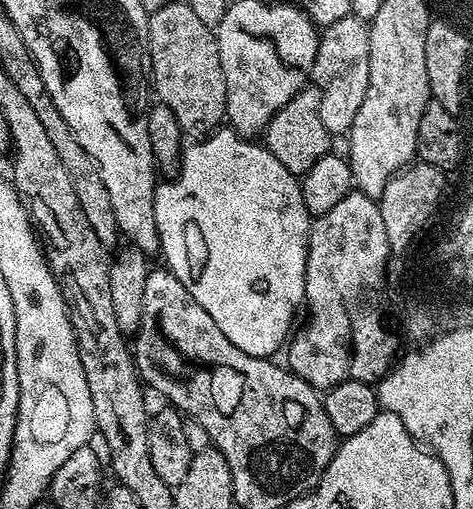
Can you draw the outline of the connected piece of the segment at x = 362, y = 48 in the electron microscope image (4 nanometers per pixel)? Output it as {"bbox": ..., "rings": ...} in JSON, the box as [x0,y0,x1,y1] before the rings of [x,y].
{"bbox":[309,16,370,136],"rings":[[[353,16],[336,20],[336,24],[325,27],[319,33],[316,60],[310,69],[309,81],[320,92],[320,120],[331,136],[345,135],[350,129],[360,104],[364,104],[364,92],[368,92],[368,56],[370,55],[370,27]]]}

